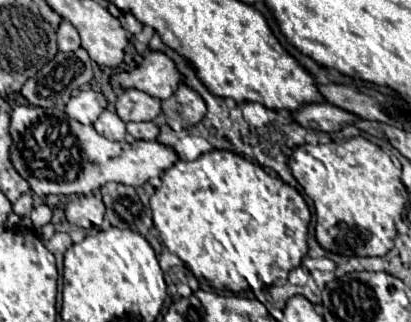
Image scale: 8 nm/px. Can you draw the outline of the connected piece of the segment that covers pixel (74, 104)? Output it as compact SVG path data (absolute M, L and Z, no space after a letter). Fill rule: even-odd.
M83 90L79 92L79 96L71 98L67 102L67 114L75 120L79 120L81 124L95 122L99 118L99 114L107 108L107 100L101 92L93 92L93 90Z

